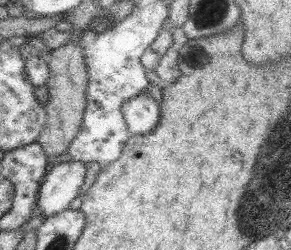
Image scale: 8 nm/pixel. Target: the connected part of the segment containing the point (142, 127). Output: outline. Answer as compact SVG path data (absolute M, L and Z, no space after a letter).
M138 94L126 101L121 111L132 135L152 132L160 120L159 104L147 94Z

